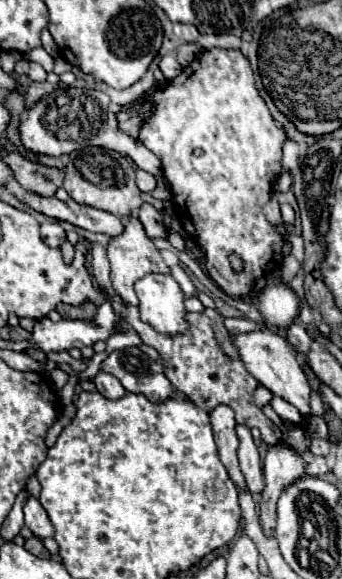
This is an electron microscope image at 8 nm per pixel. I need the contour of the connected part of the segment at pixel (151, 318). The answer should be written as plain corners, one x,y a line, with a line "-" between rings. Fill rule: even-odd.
151,273
135,283
141,321
163,335
177,337
189,331
185,295
169,273

